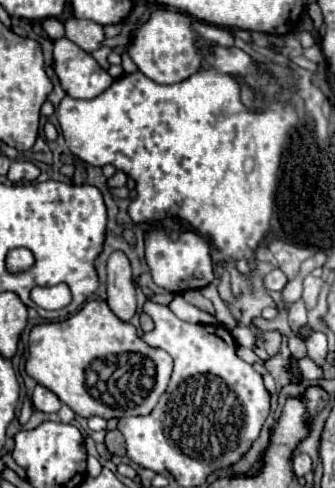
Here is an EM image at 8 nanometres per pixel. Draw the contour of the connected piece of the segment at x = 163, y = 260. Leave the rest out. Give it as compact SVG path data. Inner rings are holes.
M157 229L147 235L145 239L145 259L151 269L151 277L155 285L171 291L171 293L185 293L191 289L203 289L213 281L213 263L209 257L209 243L191 229L181 231L181 239L173 241L163 229Z

